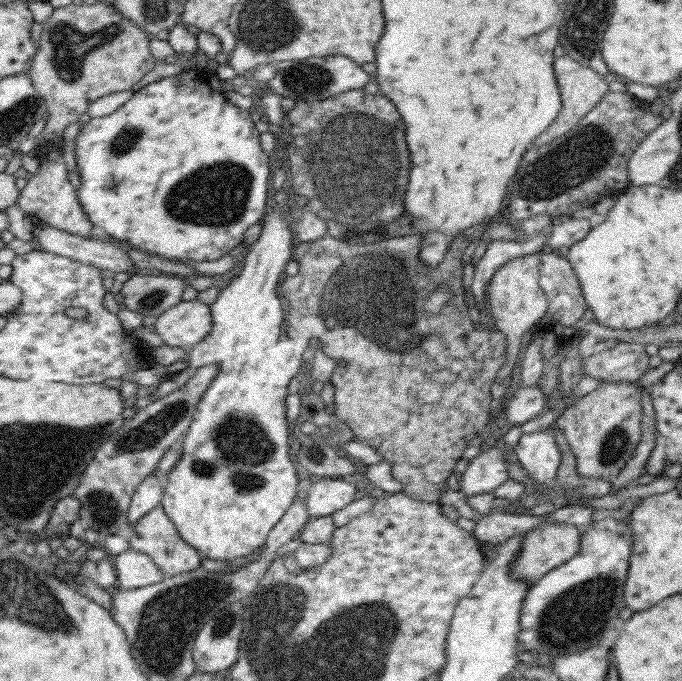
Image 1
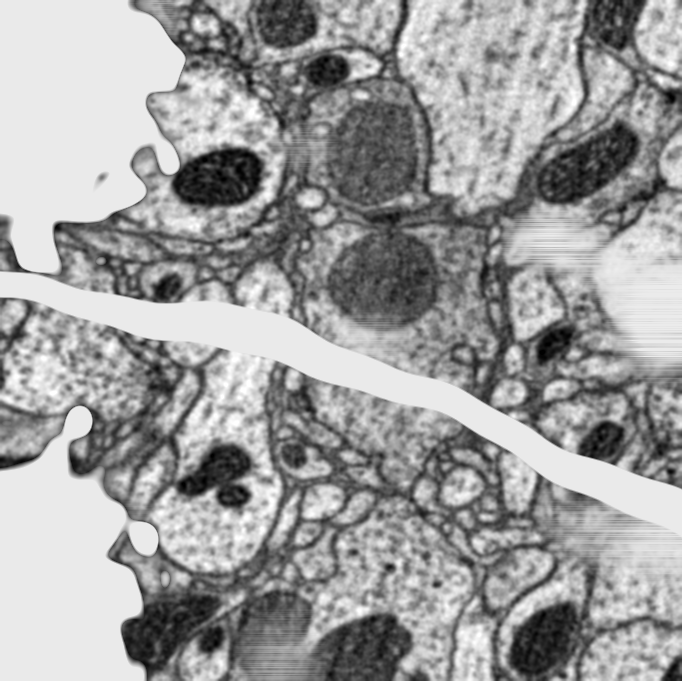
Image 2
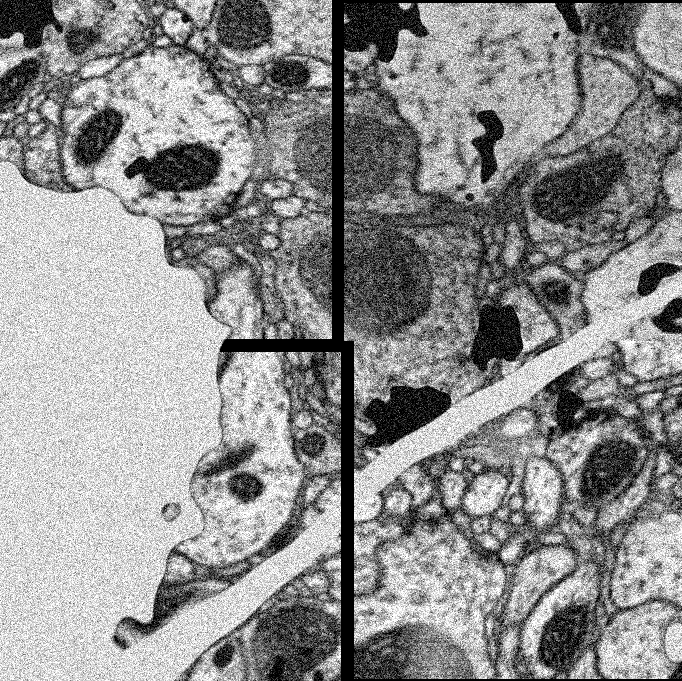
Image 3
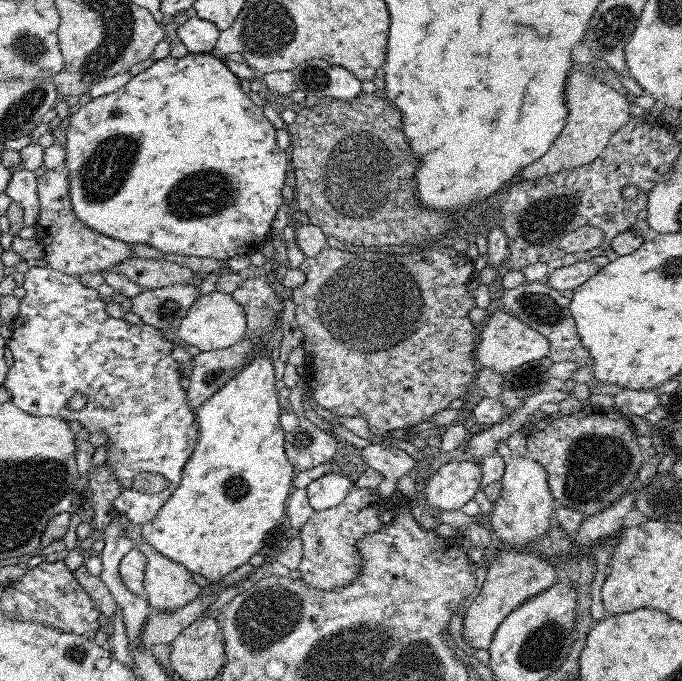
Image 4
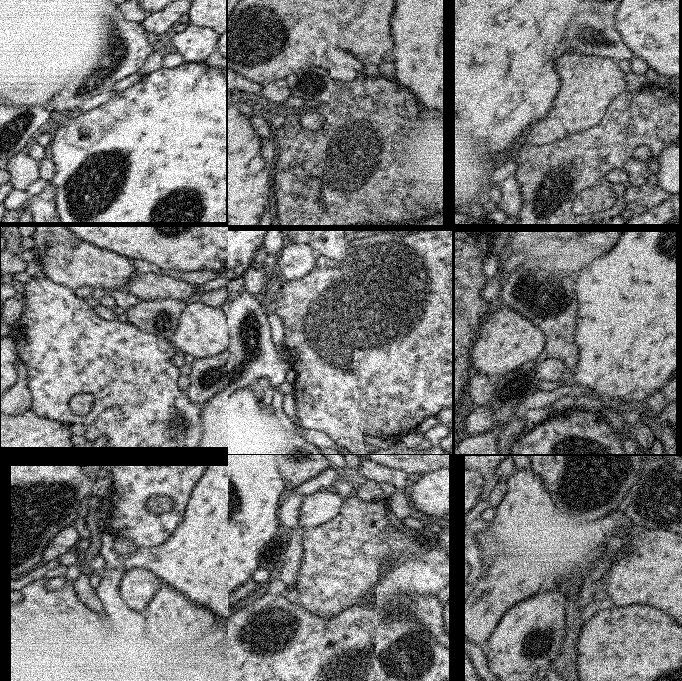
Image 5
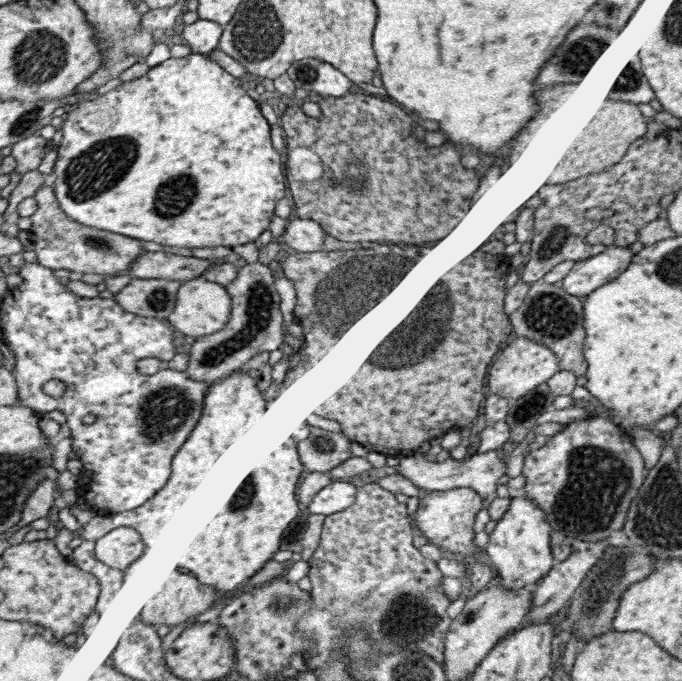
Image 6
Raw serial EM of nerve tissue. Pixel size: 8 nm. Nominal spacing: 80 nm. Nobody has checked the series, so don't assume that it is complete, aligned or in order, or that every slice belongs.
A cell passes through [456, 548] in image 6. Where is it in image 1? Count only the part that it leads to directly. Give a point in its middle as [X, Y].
[486, 473]

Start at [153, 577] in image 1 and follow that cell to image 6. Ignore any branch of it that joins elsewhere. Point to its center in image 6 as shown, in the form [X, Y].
[120, 548]

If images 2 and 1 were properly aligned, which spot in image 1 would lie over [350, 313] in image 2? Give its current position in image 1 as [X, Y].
[366, 341]

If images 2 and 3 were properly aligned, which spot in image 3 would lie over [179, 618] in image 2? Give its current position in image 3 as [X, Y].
[175, 597]

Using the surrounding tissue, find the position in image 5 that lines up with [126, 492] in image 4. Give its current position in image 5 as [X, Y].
[137, 512]

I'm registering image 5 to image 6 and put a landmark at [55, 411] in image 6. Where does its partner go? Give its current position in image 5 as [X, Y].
[74, 425]

